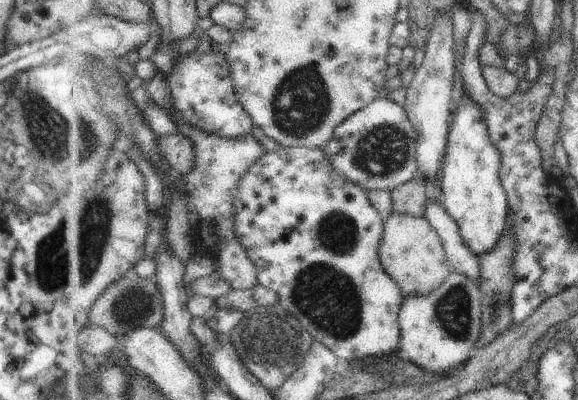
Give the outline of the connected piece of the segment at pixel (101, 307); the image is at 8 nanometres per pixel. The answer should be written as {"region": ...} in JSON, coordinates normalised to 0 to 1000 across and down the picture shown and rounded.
{"region":[[[244,670],[221,680],[211,700],[194,710],[192,720],[173,740],[173,750],[159,770],[159,818],[170,825],[183,853],[196,850],[201,840],[218,840],[228,825],[273,823],[287,800],[287,765],[272,690],[246,695]]]}

